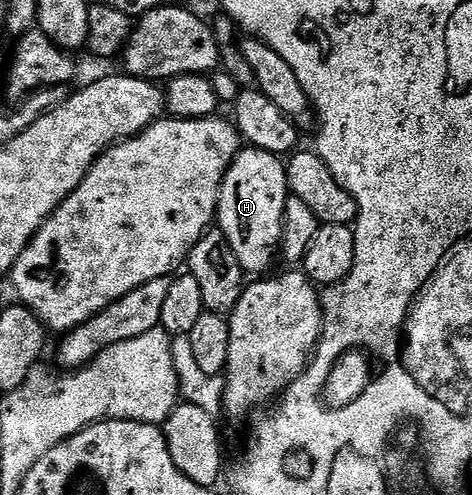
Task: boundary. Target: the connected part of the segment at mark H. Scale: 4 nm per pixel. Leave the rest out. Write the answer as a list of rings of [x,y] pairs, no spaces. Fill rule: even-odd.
[[[250,146],[237,151],[236,160],[230,165],[220,186],[218,227],[223,231],[226,241],[230,241],[234,257],[238,257],[242,269],[249,276],[260,277],[273,270],[272,262],[278,259],[280,241],[284,238],[284,210],[289,194],[286,163],[281,156],[271,155]]]

